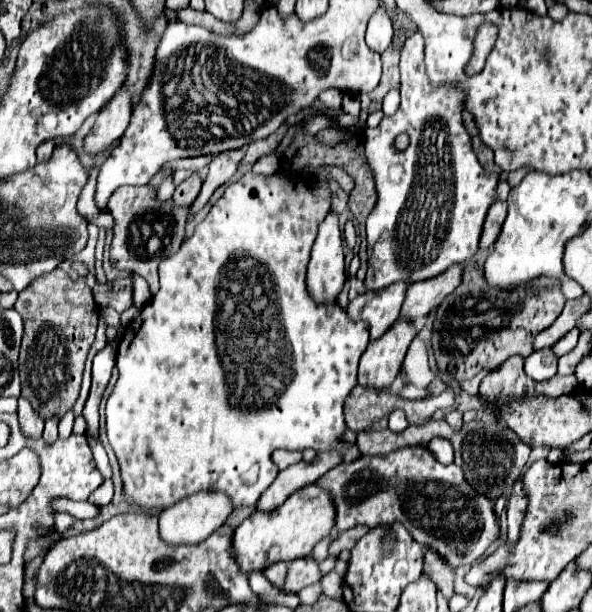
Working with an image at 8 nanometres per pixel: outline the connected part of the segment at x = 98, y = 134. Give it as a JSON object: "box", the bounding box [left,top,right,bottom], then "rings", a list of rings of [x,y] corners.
{"box":[85,90,131,156],"rings":[[[119,90],[97,114],[91,134],[85,138],[85,150],[99,156],[105,146],[111,146],[123,136],[131,120],[131,92]]]}

